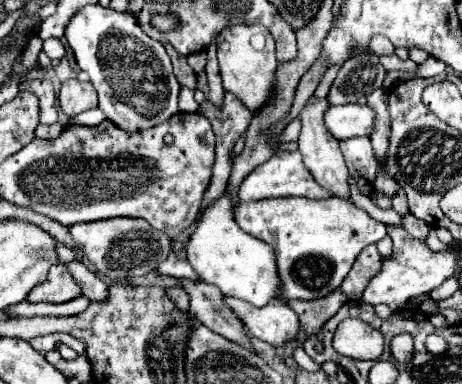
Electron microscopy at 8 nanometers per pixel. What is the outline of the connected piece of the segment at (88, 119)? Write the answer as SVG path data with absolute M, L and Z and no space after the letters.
M92 108L92 110L86 110L86 112L78 114L78 116L74 116L70 122L72 122L72 124L94 126L94 124L98 124L98 122L102 122L102 120L104 120L104 114L102 114L98 108Z

